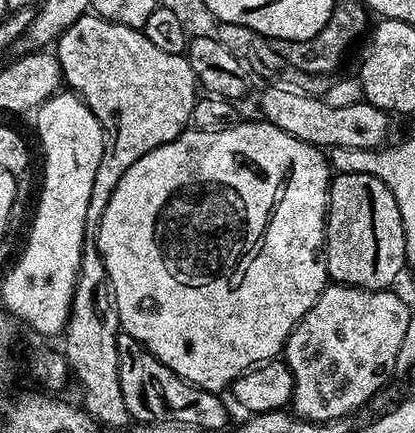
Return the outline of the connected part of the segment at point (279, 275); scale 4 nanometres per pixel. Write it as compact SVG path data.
M265 120L258 122L239 121L220 132L204 132L187 128L179 138L158 146L148 152L124 176L104 208L104 216L98 233L98 247L104 256L112 288L116 292L116 308L121 329L141 342L172 372L176 372L193 386L205 390L222 392L229 387L245 370L263 362L275 361L285 351L288 336L294 325L316 304L318 295L328 285L328 275L324 261L323 246L326 241L326 203L330 197L332 167L327 155L319 147L310 146L296 136L288 136L280 128Z

